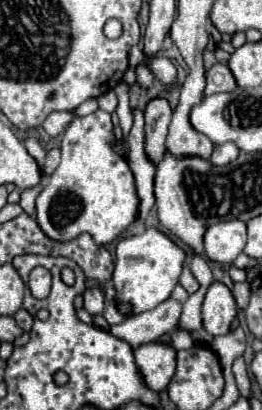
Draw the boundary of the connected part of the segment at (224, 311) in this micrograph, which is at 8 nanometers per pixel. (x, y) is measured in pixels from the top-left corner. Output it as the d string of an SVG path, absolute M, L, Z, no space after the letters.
M213 281L207 289L201 313L203 313L203 329L209 335L213 337L227 335L229 325L237 315L237 305L231 289L221 281Z

